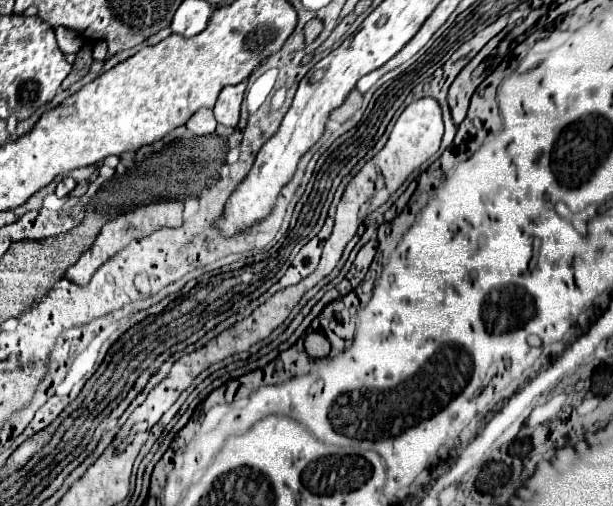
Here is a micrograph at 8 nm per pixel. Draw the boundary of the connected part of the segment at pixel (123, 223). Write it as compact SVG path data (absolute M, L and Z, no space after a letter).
M159 201L159 203L153 203L153 205L143 205L143 207L137 207L133 211L127 211L119 217L115 217L113 221L105 223L103 229L99 231L95 243L79 257L79 261L67 269L67 277L73 281L73 283L79 283L79 285L85 285L93 273L103 265L103 261L107 261L111 255L115 255L119 249L123 249L129 241L133 239L139 239L139 237L145 237L161 227L179 227L181 225L181 213L183 213L183 201Z

